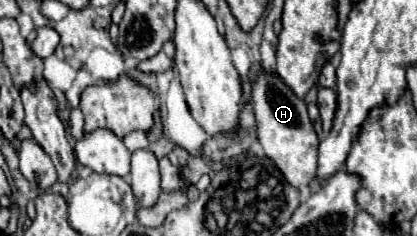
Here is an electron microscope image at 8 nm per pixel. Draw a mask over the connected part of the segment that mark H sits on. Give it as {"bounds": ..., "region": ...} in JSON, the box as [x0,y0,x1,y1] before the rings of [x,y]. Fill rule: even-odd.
{"bounds":[251,70,319,188],"region":[[[259,70],[251,86],[251,106],[257,120],[257,138],[267,158],[271,158],[283,176],[287,176],[289,184],[295,184],[295,188],[309,186],[311,180],[315,180],[319,138],[309,120],[305,102],[297,98],[275,72],[267,74],[265,70]]]}

